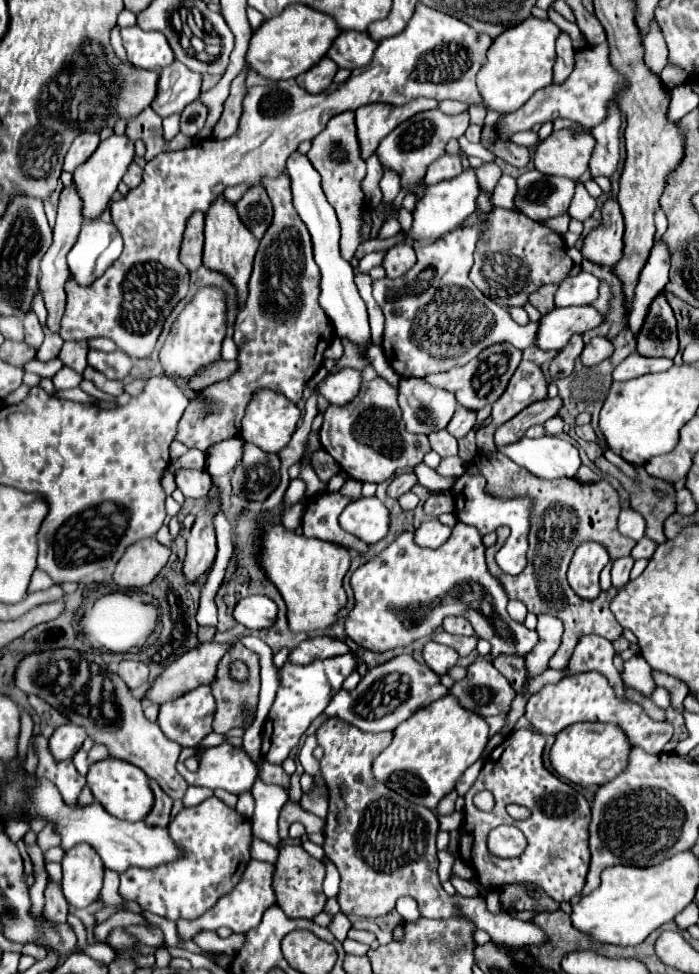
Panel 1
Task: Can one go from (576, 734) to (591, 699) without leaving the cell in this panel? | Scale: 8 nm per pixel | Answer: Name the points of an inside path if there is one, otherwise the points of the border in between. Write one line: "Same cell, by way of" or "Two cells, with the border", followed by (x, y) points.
Two cells, with the border (556, 735), (558, 735), (562, 730), (564, 730), (564, 728), (567, 728), (572, 724), (610, 723), (619, 726), (625, 732), (628, 742), (633, 747)

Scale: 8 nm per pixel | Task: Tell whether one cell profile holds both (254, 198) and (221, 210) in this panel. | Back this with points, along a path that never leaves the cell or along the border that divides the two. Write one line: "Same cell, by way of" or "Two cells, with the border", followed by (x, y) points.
Two cells, with the border (234, 204), (238, 216), (240, 217), (240, 220), (244, 223), (244, 226), (247, 226), (248, 230), (251, 230), (251, 233), (259, 241)

